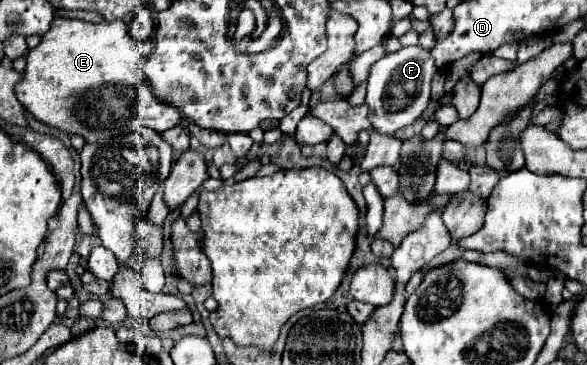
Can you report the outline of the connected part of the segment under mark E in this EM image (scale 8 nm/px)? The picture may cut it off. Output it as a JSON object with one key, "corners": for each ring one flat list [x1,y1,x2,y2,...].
{"corners":[[54,18,40,44,26,56,26,72,20,86,16,86,16,96,40,122,56,126,68,134,80,134,86,142,98,142,102,132,112,136,134,132,134,128,152,128,156,132,164,132,180,122,180,110,152,94,146,82,144,56,138,50,138,42,132,38,132,34,128,34,128,24,120,20,92,24,84,20]]}

